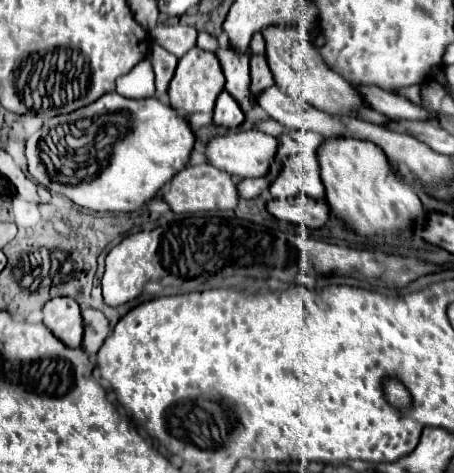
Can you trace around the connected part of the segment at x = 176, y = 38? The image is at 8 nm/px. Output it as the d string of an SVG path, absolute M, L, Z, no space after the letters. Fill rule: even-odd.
M157 26L155 30L151 30L151 38L167 52L181 58L187 50L195 46L197 30L191 26Z

